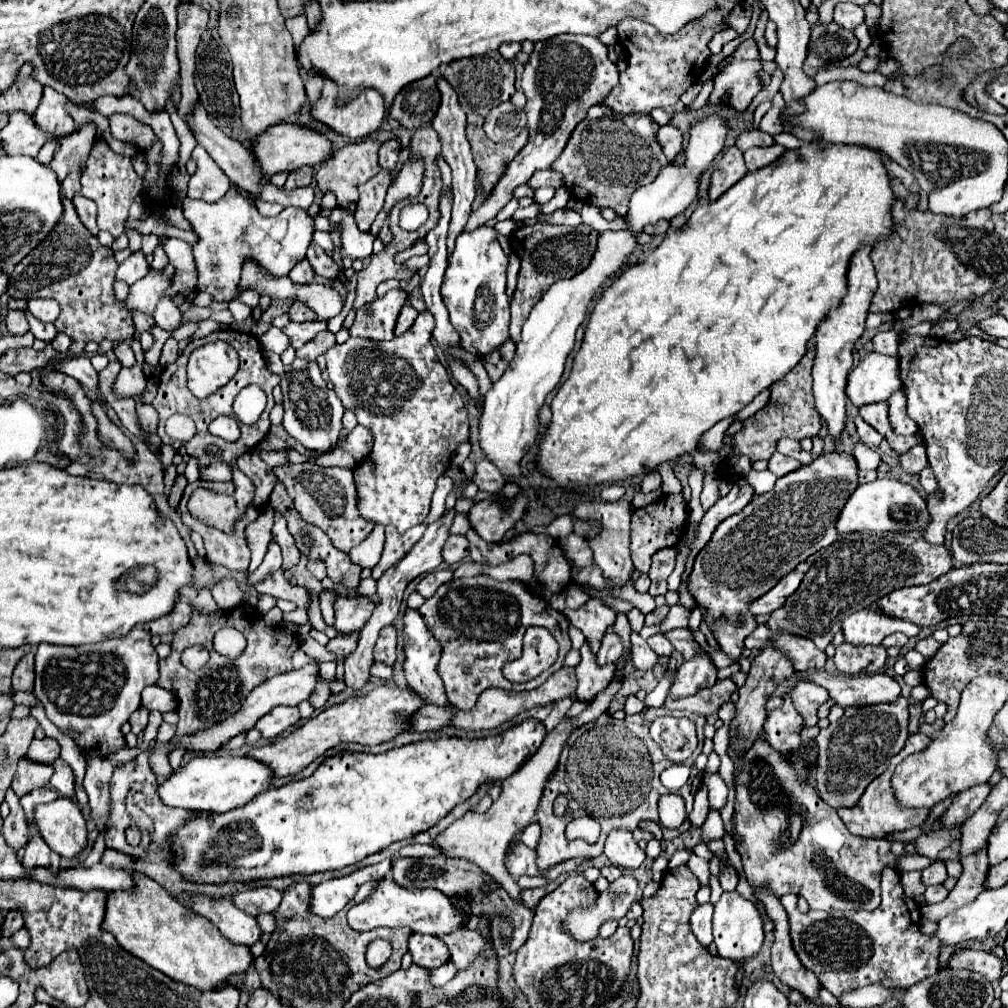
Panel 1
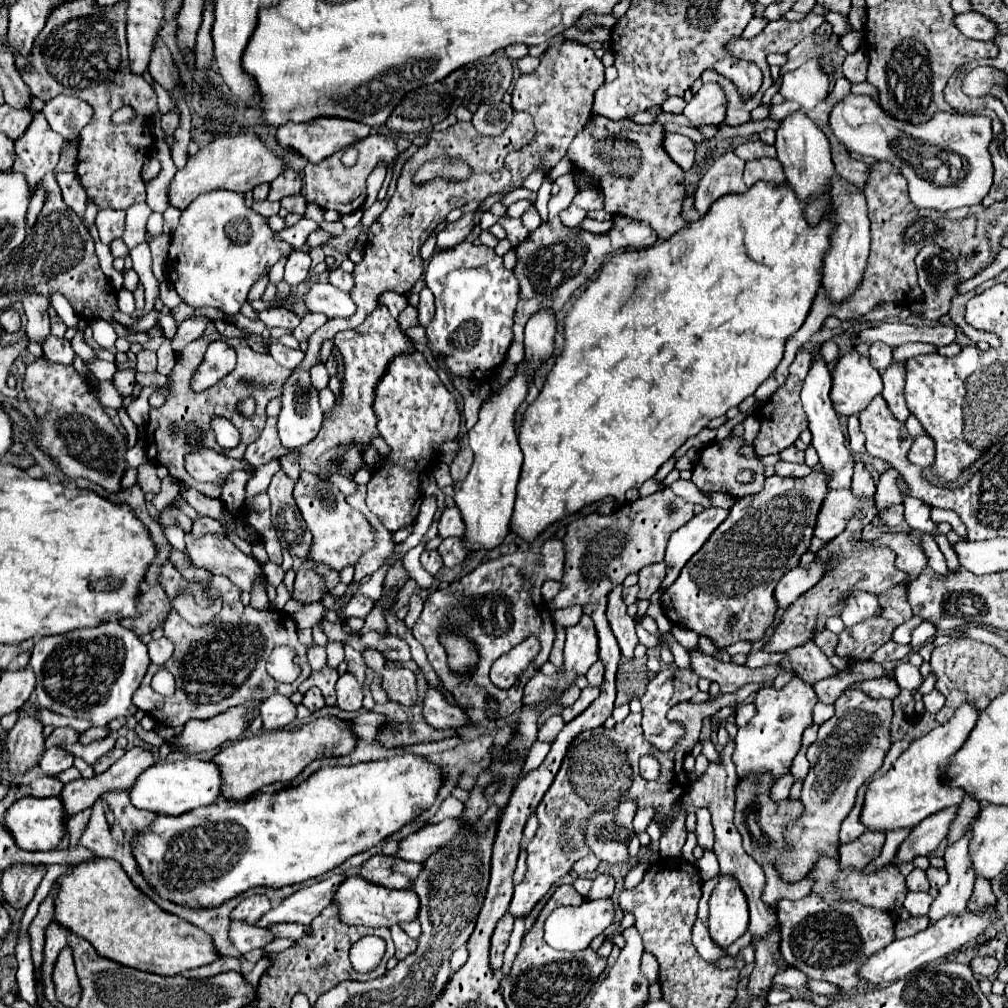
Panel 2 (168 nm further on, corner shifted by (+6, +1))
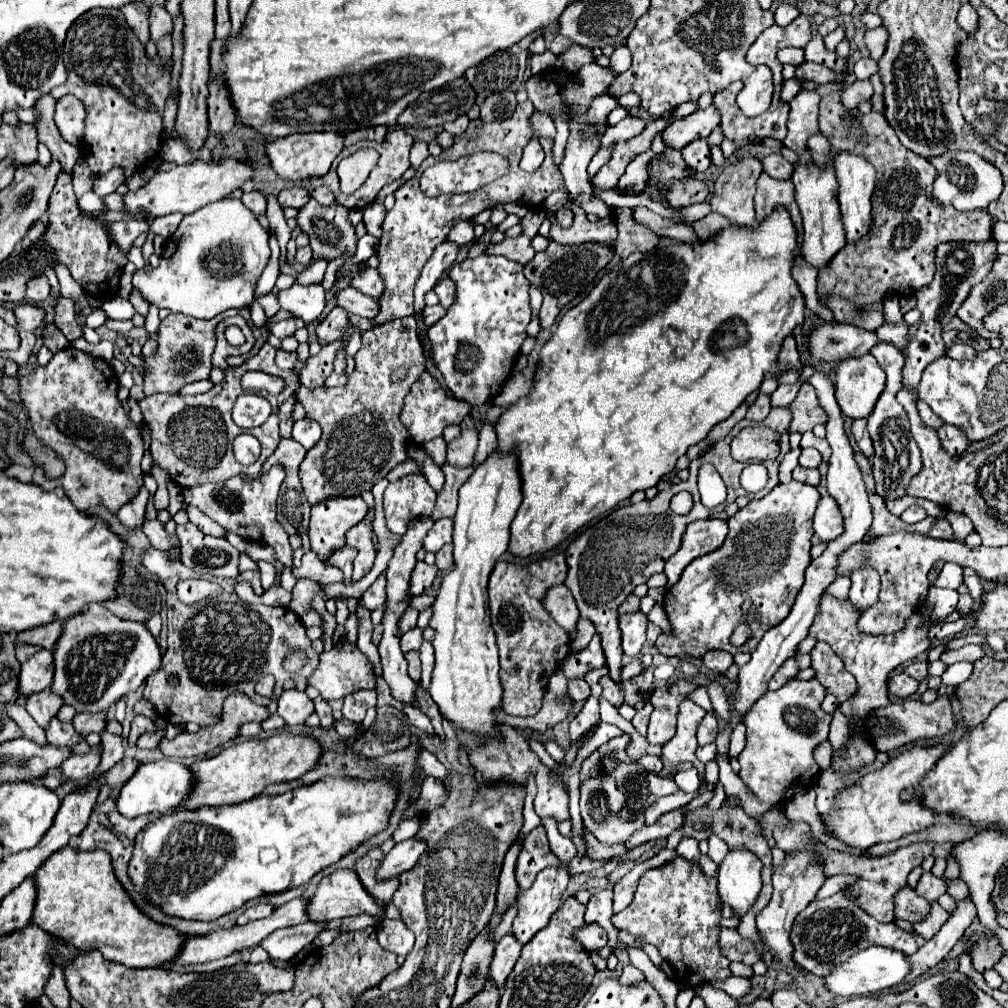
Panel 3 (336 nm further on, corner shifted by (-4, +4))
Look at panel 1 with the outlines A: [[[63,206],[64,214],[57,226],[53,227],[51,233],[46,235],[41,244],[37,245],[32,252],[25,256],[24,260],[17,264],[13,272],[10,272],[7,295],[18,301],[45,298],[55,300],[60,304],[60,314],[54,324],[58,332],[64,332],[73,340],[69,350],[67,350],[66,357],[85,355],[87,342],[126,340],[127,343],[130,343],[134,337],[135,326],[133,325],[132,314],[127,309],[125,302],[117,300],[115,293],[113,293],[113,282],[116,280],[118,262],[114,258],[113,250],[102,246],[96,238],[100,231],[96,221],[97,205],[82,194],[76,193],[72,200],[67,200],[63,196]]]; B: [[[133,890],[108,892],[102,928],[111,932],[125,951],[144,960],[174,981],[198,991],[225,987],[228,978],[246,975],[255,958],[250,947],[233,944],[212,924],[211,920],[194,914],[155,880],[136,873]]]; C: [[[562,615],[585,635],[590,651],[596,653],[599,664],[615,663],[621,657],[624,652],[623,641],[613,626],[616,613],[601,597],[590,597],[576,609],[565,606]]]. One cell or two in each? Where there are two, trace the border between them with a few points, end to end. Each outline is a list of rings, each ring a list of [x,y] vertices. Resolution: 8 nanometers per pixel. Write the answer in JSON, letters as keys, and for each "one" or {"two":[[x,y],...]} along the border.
{"A":{"two":[[72,200],[80,221],[95,237]]},"B":"one","C":{"two":[[612,626],[604,632],[596,652]]}}

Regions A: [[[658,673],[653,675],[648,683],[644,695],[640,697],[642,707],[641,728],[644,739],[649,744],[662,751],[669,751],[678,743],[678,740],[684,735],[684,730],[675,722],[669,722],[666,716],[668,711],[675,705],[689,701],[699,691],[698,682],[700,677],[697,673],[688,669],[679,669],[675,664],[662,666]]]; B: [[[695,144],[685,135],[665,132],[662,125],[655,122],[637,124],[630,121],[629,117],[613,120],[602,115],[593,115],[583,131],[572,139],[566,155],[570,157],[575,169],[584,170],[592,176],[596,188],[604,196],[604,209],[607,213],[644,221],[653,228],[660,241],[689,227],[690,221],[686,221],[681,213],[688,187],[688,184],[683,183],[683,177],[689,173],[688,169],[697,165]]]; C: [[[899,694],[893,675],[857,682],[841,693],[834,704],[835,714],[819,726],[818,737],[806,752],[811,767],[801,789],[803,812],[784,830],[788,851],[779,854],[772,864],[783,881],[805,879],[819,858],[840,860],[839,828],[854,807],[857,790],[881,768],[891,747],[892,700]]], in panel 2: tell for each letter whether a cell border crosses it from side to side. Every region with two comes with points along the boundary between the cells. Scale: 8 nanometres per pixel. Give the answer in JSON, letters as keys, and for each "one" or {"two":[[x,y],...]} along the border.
{"A":"one","B":{"two":[[666,132],[663,136],[663,149],[686,173]]},"C":{"two":[[852,685],[874,698],[886,697],[891,700]]}}

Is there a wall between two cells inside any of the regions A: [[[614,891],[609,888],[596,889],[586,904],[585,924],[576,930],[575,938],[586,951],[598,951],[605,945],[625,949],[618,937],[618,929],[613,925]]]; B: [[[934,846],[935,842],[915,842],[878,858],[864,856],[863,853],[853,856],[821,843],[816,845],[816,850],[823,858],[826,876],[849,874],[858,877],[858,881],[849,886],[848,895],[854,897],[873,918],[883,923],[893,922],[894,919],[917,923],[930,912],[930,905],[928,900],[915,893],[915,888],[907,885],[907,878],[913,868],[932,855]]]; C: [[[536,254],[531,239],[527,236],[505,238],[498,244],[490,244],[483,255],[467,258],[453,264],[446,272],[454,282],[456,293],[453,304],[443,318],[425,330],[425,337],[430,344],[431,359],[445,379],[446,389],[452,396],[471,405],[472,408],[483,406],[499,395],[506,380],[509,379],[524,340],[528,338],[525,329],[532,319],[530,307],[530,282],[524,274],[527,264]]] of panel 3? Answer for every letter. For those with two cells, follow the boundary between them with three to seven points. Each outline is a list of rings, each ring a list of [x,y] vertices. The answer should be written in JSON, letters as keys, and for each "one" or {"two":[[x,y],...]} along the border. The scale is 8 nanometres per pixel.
{"A":{"two":[[585,922],[598,923],[608,937],[608,944]]},"B":{"two":[[906,885],[900,887],[892,896],[895,918]]},"C":{"two":[[486,253],[505,255],[523,265]]}}

